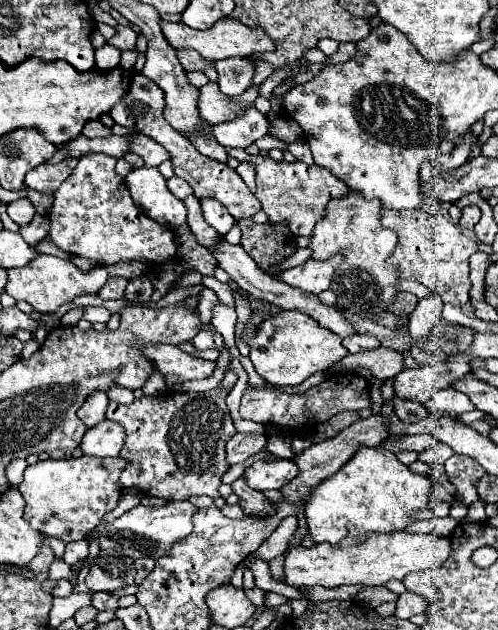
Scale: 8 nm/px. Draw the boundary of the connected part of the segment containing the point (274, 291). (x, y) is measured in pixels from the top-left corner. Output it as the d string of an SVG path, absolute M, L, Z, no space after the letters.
M222 242L222 252L220 252L220 254L214 254L214 258L218 260L218 266L224 268L224 270L234 278L236 286L238 286L242 292L246 292L246 294L250 294L250 296L254 296L254 298L258 298L258 300L266 300L266 302L270 302L270 304L276 304L276 306L280 306L282 310L300 310L302 314L312 316L322 328L330 328L332 332L336 332L336 334L342 336L342 338L354 334L354 328L340 316L340 312L338 312L334 306L322 304L316 294L302 292L300 288L292 288L292 286L288 286L288 284L282 284L282 282L276 280L274 276L266 274L264 270L258 268L258 264L256 264L240 246Z

